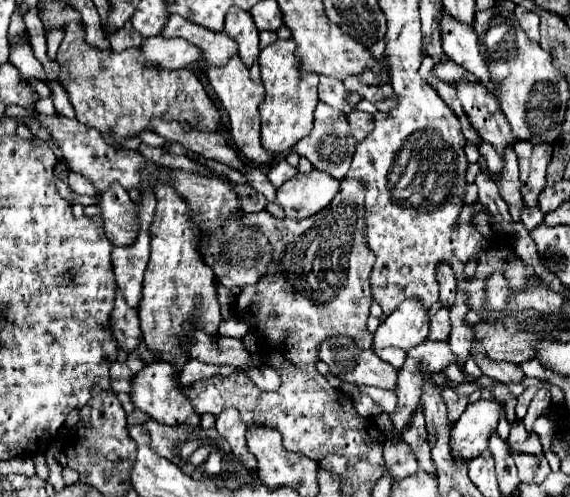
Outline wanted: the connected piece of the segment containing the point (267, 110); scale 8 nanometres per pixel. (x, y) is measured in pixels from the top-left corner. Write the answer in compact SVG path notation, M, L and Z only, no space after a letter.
M277 39L273 45L265 47L259 55L261 77L265 85L265 101L259 107L261 113L261 143L271 153L285 153L291 151L293 145L307 137L313 127L313 111L319 103L317 99L317 85L319 77L301 73L299 61L295 57L295 41L281 41Z

